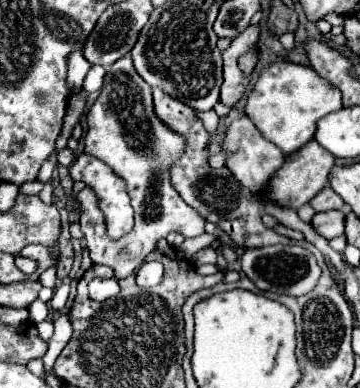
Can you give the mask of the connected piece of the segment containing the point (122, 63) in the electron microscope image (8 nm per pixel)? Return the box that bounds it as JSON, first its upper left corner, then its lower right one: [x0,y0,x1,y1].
[77,56,205,280]

